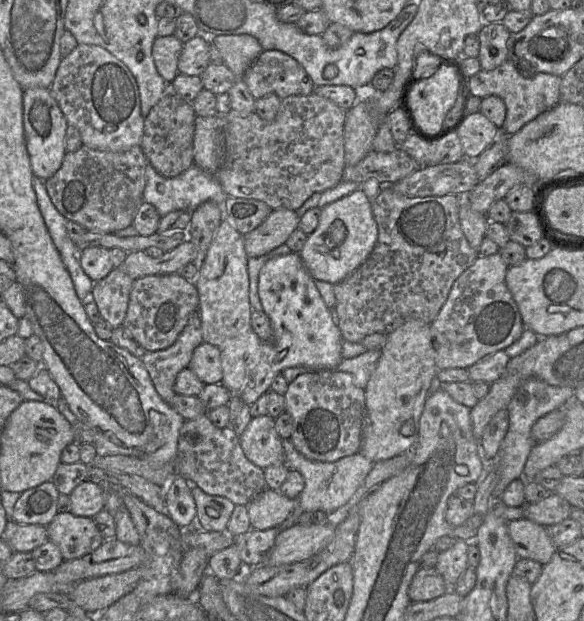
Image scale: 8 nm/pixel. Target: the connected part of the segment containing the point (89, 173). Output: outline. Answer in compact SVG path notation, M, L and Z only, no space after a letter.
M82 145L75 152L66 152L59 170L44 184L53 205L68 221L81 225L89 232L113 234L133 224L135 214L143 203L147 164L138 145L121 152L100 151Z

